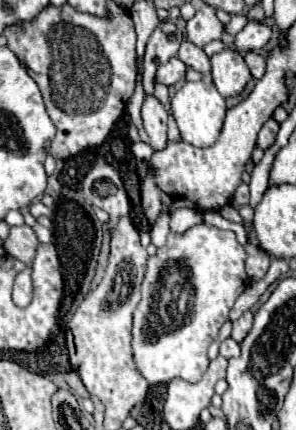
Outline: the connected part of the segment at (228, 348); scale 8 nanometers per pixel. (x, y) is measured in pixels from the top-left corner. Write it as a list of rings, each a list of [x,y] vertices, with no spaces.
[[[227,338],[227,340],[221,342],[219,352],[221,352],[221,356],[225,356],[225,358],[233,358],[233,356],[241,354],[241,348],[239,348],[237,342],[233,342],[233,338]]]

